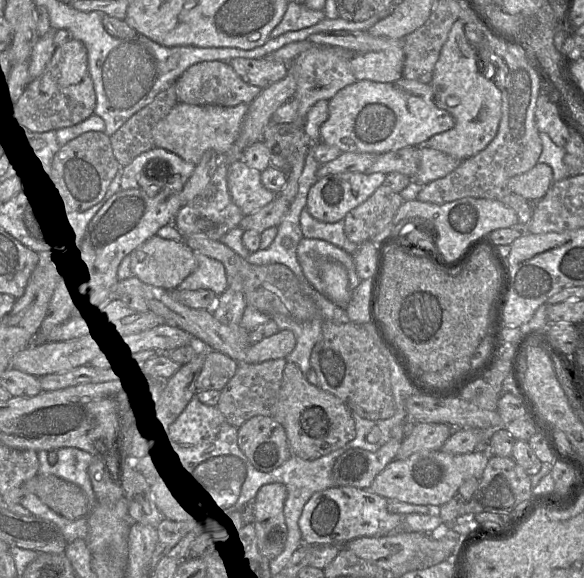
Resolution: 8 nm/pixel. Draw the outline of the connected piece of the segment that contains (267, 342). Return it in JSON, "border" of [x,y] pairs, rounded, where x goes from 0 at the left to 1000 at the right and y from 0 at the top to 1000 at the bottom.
{"border":[[[478,571],[473,578],[430,595],[413,628],[447,628],[457,623],[490,619],[505,602],[507,585],[497,571]]]}

